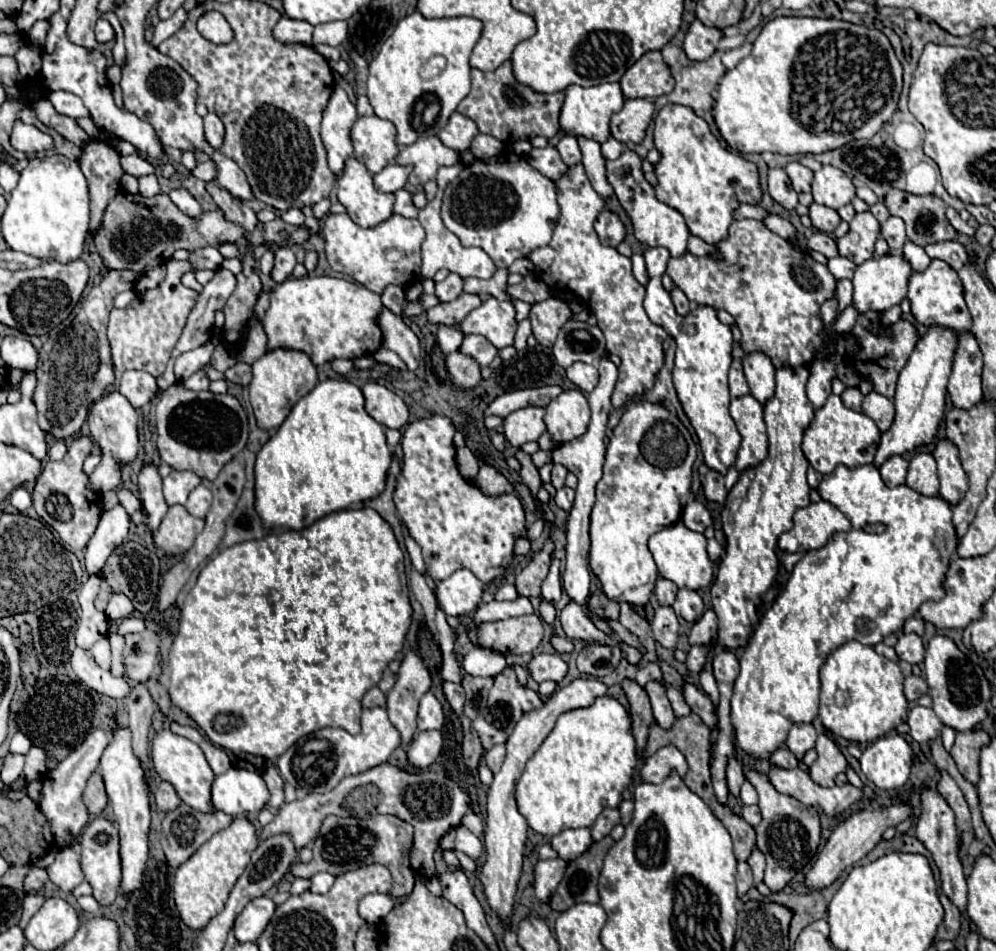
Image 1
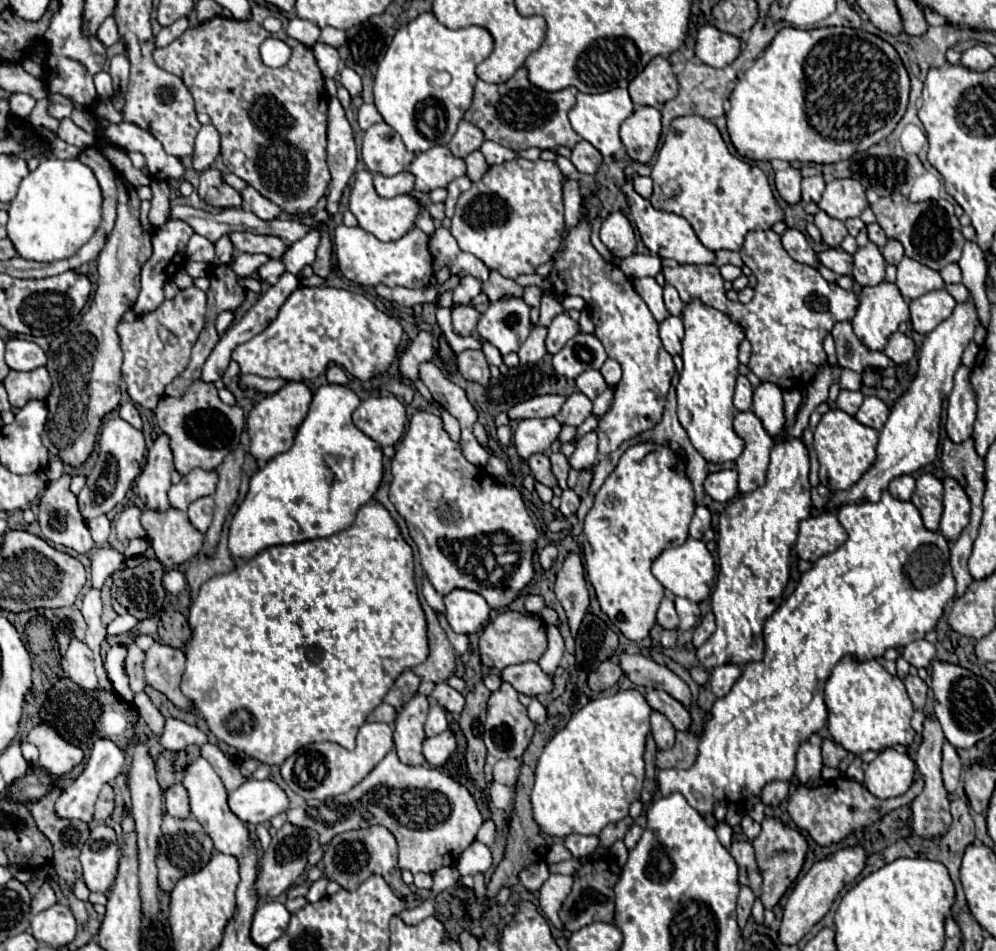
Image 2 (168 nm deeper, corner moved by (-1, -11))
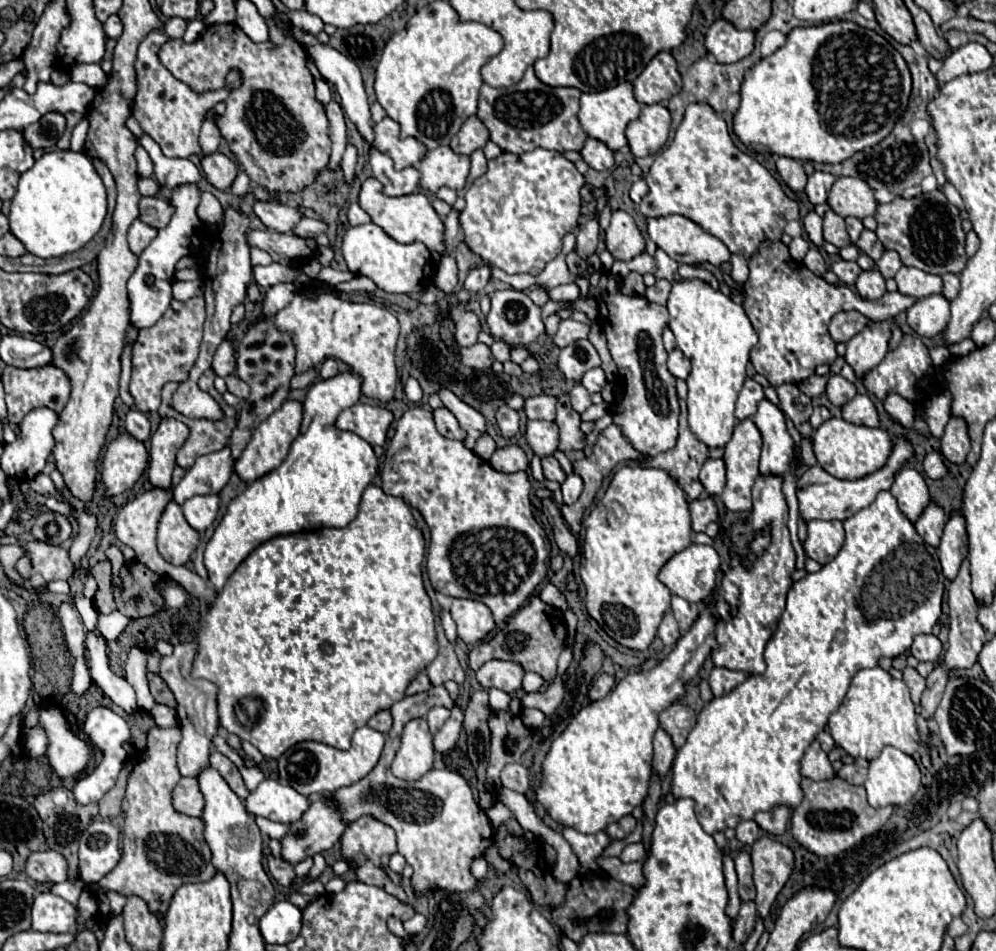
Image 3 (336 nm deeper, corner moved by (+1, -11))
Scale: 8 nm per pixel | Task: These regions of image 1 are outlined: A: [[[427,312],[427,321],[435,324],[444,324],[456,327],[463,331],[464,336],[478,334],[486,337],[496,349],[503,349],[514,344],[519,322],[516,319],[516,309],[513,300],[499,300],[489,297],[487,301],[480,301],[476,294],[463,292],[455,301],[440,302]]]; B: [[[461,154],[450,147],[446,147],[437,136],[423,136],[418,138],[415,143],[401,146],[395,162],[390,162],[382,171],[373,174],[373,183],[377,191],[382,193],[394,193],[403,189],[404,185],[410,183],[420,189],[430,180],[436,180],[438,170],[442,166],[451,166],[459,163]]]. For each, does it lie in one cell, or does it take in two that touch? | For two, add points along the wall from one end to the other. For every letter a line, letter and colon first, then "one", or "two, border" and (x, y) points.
A: two, border (482, 303), (476, 306), (461, 321), (458, 325), (459, 327)
B: two, border (394, 162), (407, 165), (410, 168), (408, 182)

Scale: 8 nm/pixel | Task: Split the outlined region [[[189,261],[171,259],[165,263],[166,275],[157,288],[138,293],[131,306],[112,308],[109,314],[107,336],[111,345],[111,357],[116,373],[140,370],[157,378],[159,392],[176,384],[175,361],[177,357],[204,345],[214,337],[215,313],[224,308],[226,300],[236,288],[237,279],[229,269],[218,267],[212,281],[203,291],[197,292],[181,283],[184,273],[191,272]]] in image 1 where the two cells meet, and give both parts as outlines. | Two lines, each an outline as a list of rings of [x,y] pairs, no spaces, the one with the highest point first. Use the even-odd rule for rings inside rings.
[[[171,259],[165,263],[166,275],[157,288],[138,293],[131,306],[112,308],[109,314],[107,336],[111,345],[111,357],[116,373],[140,370],[157,378],[163,375],[172,350],[180,339],[189,313],[196,304],[199,292],[181,283],[184,273],[191,272],[189,261]]]
[[[221,266],[218,267],[218,269],[215,269],[215,271],[216,274],[214,275],[212,281],[206,283],[203,287],[203,291],[199,292],[199,297],[197,297],[196,304],[194,304],[191,313],[189,313],[187,323],[180,334],[180,339],[177,341],[176,346],[172,350],[166,370],[163,372],[163,375],[157,377],[159,392],[166,391],[167,387],[171,387],[171,385],[176,384],[177,377],[175,377],[174,367],[177,357],[182,355],[182,353],[186,353],[187,351],[200,347],[200,345],[204,345],[208,339],[214,337],[215,335],[215,313],[224,308],[226,300],[228,300],[230,295],[232,295],[232,292],[234,291],[234,288],[236,288],[237,284],[236,276],[234,273],[231,273],[229,269]]]

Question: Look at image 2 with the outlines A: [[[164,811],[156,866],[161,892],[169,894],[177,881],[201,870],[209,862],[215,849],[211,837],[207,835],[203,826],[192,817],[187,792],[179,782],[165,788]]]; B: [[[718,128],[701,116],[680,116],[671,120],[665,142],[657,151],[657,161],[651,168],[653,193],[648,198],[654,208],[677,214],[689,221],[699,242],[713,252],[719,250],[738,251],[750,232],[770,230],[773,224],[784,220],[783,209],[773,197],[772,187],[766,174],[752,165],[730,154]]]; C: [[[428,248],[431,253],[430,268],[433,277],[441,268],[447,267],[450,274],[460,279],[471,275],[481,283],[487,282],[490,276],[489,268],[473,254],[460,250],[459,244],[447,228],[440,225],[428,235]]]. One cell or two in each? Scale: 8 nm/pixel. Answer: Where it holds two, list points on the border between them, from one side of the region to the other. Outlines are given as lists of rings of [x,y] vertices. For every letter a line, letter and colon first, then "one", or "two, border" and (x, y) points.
A: two, border (165, 813), (178, 818), (191, 817)
B: one
C: one

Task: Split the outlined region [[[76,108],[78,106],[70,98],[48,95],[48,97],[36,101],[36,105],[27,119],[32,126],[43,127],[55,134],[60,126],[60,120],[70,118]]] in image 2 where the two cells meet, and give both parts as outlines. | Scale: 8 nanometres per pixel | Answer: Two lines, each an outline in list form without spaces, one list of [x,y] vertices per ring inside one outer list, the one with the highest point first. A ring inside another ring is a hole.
[[[48,95],[49,103],[47,103],[48,113],[57,121],[70,118],[73,110],[78,108],[70,98],[64,98],[61,95]]]
[[[48,97],[36,101],[36,105],[27,119],[32,126],[43,127],[55,134],[60,126],[60,121],[49,115],[47,103],[49,103]]]

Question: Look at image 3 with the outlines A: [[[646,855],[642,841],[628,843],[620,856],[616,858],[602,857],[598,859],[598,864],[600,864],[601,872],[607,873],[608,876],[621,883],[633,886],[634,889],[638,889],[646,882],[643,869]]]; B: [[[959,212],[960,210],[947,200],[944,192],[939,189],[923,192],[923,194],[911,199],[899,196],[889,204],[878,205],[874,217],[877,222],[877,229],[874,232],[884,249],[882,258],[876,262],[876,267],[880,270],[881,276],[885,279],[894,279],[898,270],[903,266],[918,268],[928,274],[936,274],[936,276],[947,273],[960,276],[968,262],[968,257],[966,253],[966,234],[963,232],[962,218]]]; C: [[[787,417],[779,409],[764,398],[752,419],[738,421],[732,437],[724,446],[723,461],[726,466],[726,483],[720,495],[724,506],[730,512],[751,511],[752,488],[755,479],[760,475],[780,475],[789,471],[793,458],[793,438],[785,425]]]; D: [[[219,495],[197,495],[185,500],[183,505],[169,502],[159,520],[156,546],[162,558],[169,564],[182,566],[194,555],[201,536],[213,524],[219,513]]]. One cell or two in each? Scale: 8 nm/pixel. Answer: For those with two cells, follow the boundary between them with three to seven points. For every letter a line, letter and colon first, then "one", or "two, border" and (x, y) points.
A: two, border (617, 857), (626, 862), (643, 861)
B: two, border (884, 251), (892, 249), (904, 265)
C: two, border (752, 419), (751, 421), (761, 436), (758, 466), (760, 474)
D: two, border (181, 505), (184, 519), (200, 536)

